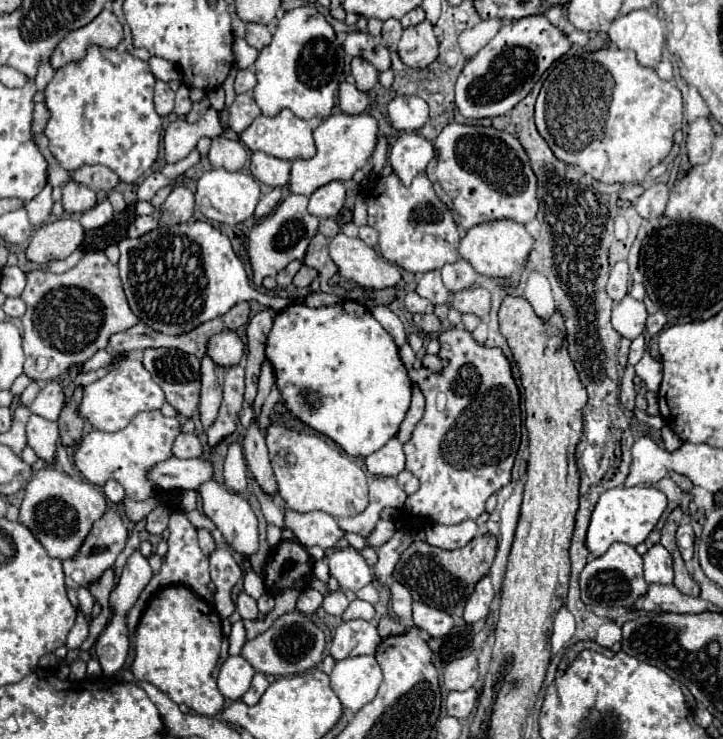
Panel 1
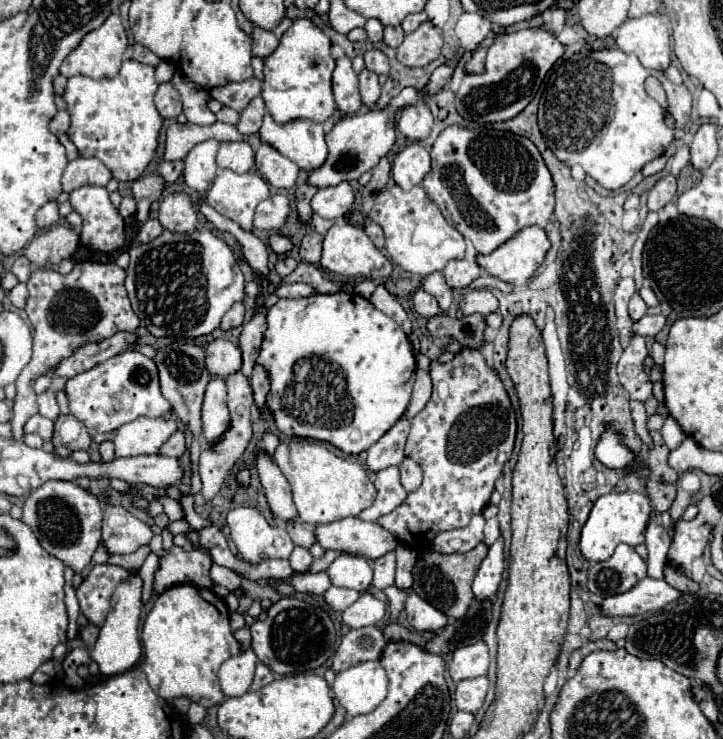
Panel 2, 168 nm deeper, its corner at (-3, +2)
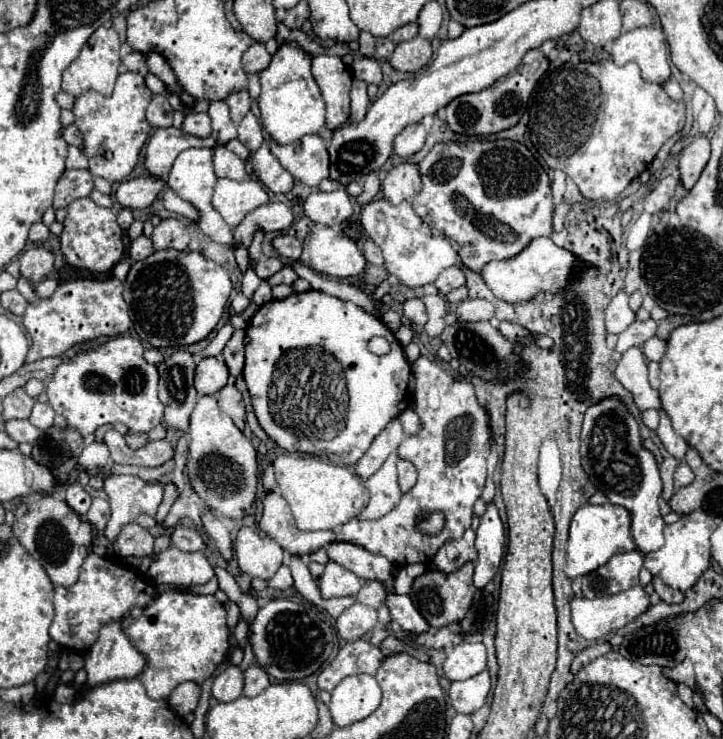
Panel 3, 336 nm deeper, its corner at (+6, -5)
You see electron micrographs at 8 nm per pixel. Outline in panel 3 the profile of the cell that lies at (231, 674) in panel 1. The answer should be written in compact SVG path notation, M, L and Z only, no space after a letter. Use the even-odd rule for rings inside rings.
M229 666L215 678L211 694L219 702L237 700L243 694L243 672L237 666Z

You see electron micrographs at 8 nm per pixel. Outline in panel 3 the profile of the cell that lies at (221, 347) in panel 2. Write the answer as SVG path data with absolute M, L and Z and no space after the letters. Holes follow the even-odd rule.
M215 356L203 358L195 370L195 390L199 394L215 394L227 384L227 378L229 372L223 360Z

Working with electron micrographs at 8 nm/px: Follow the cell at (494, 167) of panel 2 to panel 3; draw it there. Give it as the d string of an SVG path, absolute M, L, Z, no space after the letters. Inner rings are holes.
M469 140L469 142L441 142L431 148L431 152L419 164L423 178L421 192L411 200L415 214L427 222L433 230L447 236L455 246L465 268L481 272L481 268L491 260L507 260L523 252L523 248L539 236L553 234L553 196L551 180L543 166L537 166L535 156L521 144L513 140Z

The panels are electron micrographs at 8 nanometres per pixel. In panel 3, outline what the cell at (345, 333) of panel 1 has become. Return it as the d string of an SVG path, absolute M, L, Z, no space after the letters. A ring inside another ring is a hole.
M317 290L291 294L291 298L271 300L259 306L245 328L243 378L251 394L255 416L271 440L289 452L315 454L331 458L335 464L349 466L357 464L387 422L409 406L409 398L413 398L409 384L415 384L411 364L405 358L401 344L377 316L353 302ZM373 336L383 336L391 342L391 352L387 356L369 352L367 342Z

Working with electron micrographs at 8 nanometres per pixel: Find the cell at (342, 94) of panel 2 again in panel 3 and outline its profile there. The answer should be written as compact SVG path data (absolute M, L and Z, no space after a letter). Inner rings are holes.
M315 56L313 76L327 104L327 128L337 130L349 120L349 90L353 82L351 68L337 56Z

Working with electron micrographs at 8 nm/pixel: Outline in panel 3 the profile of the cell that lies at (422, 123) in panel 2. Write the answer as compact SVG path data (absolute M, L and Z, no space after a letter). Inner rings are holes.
M411 124L407 126L397 138L395 138L395 154L401 156L401 158L409 158L413 156L415 152L419 152L425 144L425 138L427 138L427 130L423 128L423 124Z

